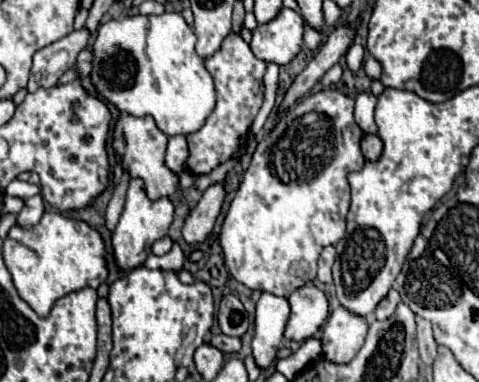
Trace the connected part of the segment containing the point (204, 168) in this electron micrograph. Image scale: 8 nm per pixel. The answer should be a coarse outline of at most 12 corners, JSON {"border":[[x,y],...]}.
{"border":[[237,33],[205,59],[217,107],[187,135],[187,171],[237,151],[263,103],[265,61]]}

